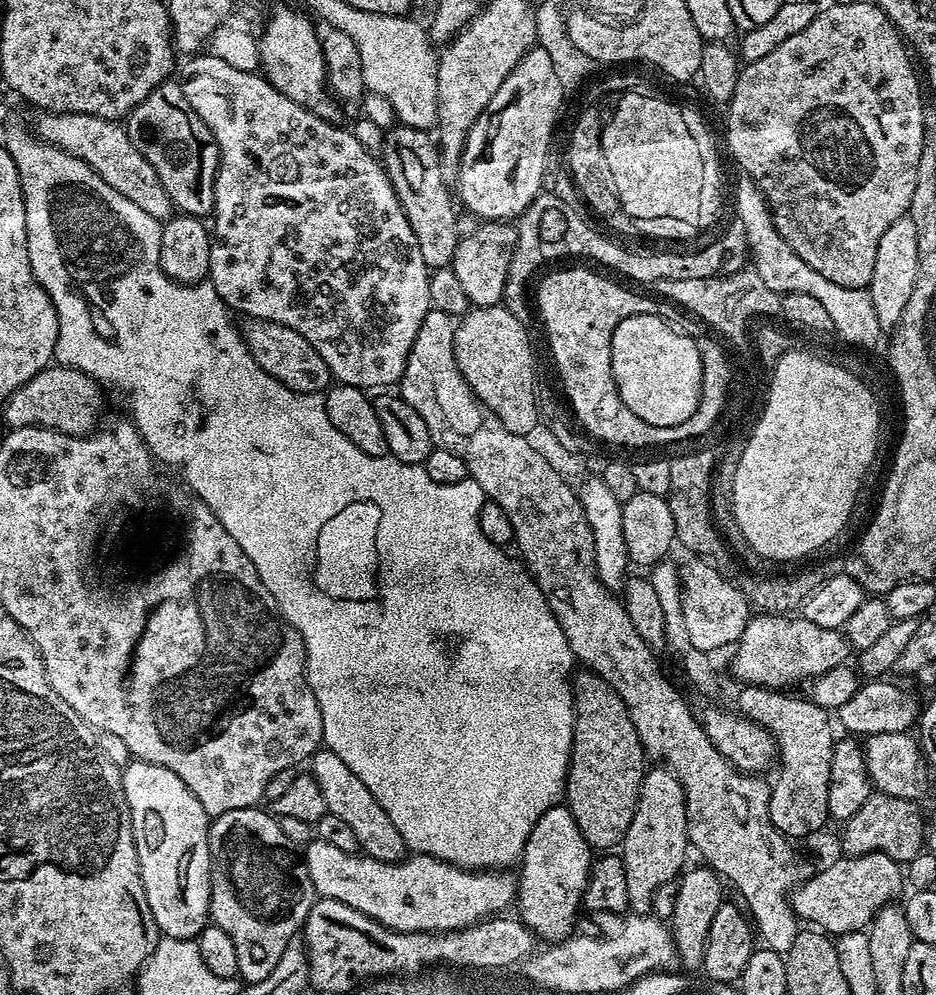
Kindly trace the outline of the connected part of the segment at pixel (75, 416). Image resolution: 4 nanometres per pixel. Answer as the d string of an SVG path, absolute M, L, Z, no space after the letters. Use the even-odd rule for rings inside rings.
M49 366L34 374L30 382L14 393L2 405L4 420L9 429L13 428L53 428L56 432L71 436L89 436L101 427L100 416L101 385L93 376L88 376L76 368Z

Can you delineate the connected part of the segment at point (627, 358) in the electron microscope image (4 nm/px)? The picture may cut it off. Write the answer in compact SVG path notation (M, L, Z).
M638 314L622 318L612 335L612 373L622 402L642 422L650 422L650 426L678 426L700 404L704 387L702 348L657 316Z

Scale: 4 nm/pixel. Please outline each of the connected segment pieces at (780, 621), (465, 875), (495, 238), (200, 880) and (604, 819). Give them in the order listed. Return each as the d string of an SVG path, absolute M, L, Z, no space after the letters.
M756 614L749 619L746 630L734 645L736 653L732 656L732 672L740 679L741 685L757 684L765 688L788 690L791 684L811 682L816 677L834 670L834 666L849 659L850 645L847 636L839 628L814 626L814 622L805 620L796 614Z
M313 838L303 849L302 859L317 897L346 902L396 932L468 928L513 907L518 896L518 880L511 871L465 870L433 856L412 854L391 864L363 854L346 854L330 842Z
M490 220L481 223L472 233L461 235L458 250L454 250L451 269L466 291L472 308L495 308L503 301L510 260L518 242L517 225L506 220Z
M133 759L132 763L129 764L127 768L123 769L122 775L124 777L126 802L130 806L130 814L132 815L132 833L134 834L134 842L138 850L142 886L146 890L146 902L150 902L150 914L154 914L154 922L159 926L161 933L163 933L165 937L170 939L193 939L200 935L201 930L206 927L210 920L208 914L210 890L212 889L212 859L210 858L210 846L208 845L208 826L210 818L202 810L198 798L194 798L194 794L190 794L190 790L182 782L182 778L178 778L178 774L174 774L162 766L147 764L145 760Z
M580 670L571 677L574 719L572 753L568 755L566 807L574 814L582 838L594 850L623 845L624 835L640 801L640 784L646 771L646 753L634 730L630 710L622 698L598 674Z

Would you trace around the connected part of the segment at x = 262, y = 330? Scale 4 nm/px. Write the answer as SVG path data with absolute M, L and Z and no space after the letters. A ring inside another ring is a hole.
M269 320L247 321L243 325L242 335L247 344L248 352L257 362L264 373L270 374L275 380L282 382L296 393L320 394L327 391L333 381L333 374L326 366L318 350L310 345L310 342L281 323L270 322Z

